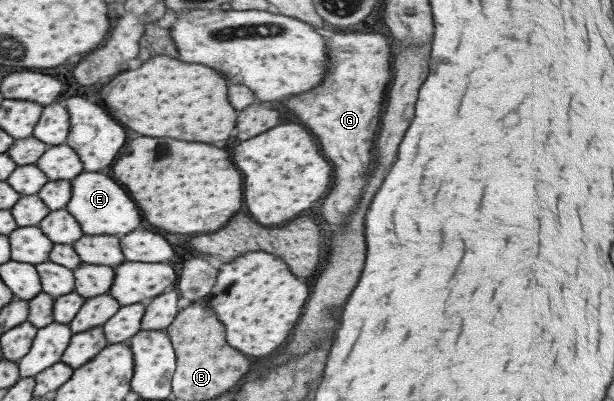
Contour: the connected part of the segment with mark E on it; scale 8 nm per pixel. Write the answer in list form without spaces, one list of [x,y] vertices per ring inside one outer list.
[[[83,171],[72,179],[71,200],[66,205],[66,210],[73,214],[85,235],[115,235],[123,237],[135,231],[141,223],[141,215],[133,199],[107,175],[99,171]]]

